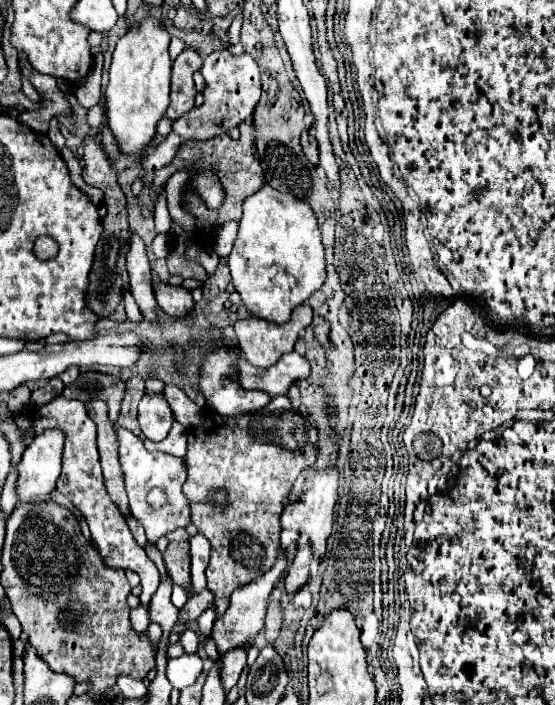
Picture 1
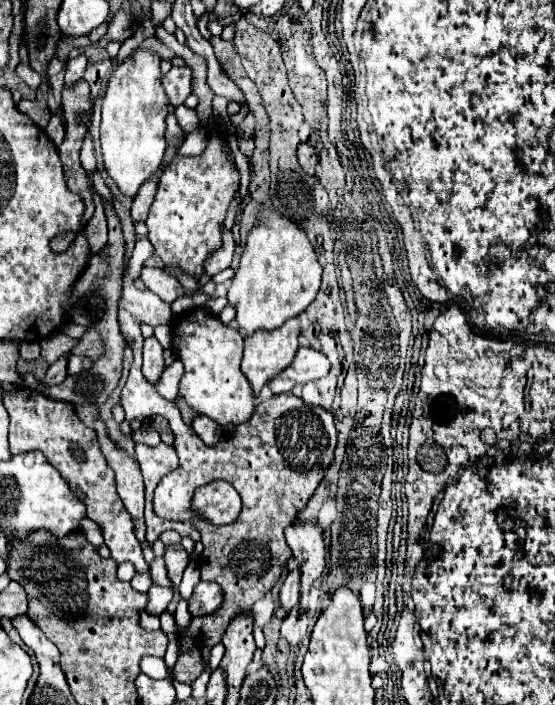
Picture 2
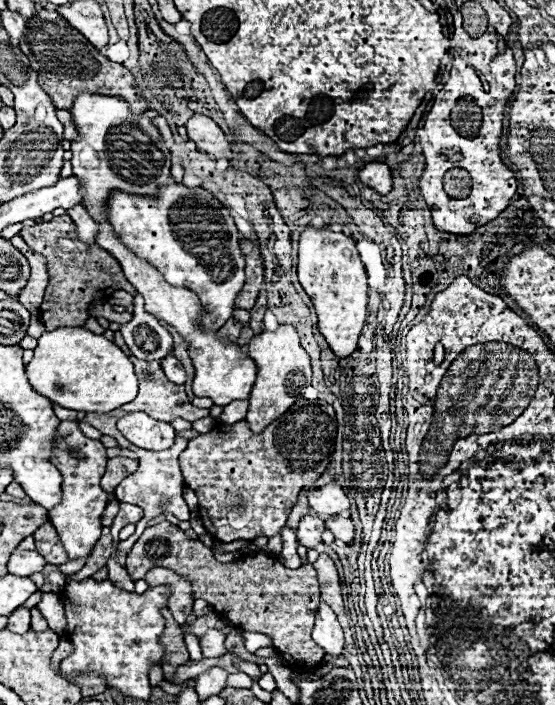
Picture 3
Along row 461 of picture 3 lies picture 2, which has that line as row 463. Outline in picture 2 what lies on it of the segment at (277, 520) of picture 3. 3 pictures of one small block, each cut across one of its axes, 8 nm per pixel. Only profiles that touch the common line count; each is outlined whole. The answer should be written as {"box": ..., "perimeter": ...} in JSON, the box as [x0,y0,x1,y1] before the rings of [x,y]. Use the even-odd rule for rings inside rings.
{"box":[120,356,336,680],"perimeter":[[[134,356],[130,376],[120,396],[126,412],[124,422],[120,422],[120,430],[124,436],[132,436],[132,418],[161,415],[170,422],[176,436],[174,448],[180,458],[180,468],[162,478],[156,486],[154,512],[160,518],[188,520],[196,526],[204,544],[204,552],[198,560],[202,580],[212,580],[224,590],[224,606],[216,610],[216,614],[192,618],[186,628],[176,626],[180,654],[174,664],[174,680],[194,680],[206,670],[210,650],[222,640],[228,624],[236,616],[250,612],[252,606],[278,582],[286,560],[292,556],[286,546],[284,528],[294,524],[298,514],[304,512],[308,500],[314,496],[326,474],[326,466],[332,464],[336,450],[336,426],[334,416],[322,406],[308,406],[302,398],[278,394],[266,402],[260,402],[252,418],[238,424],[232,436],[224,434],[216,446],[206,446],[194,430],[182,422],[178,406],[164,400],[144,378],[140,366],[142,358]],[[214,480],[230,482],[242,498],[242,512],[236,522],[228,526],[214,526],[190,506],[194,490],[200,488],[200,484]],[[182,636],[192,636],[192,644],[186,644]]]}

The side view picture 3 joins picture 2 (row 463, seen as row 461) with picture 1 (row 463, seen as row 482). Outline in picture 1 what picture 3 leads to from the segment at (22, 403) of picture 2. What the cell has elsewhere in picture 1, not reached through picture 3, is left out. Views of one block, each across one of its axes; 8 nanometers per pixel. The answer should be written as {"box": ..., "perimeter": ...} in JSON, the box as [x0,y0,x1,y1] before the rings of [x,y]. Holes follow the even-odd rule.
{"box":[32,396,160,606],"perimeter":[[[58,396],[52,402],[48,402],[46,406],[38,408],[36,414],[32,416],[32,422],[36,422],[36,432],[46,430],[46,428],[64,428],[66,430],[62,471],[56,483],[56,490],[62,492],[86,518],[86,522],[90,526],[92,542],[94,542],[96,550],[100,552],[102,560],[114,568],[134,570],[142,578],[140,602],[146,606],[160,584],[160,574],[158,574],[156,564],[146,556],[144,548],[136,544],[122,512],[116,508],[116,504],[110,500],[110,496],[106,492],[102,468],[100,468],[100,456],[96,450],[96,428],[92,426],[92,420],[88,418],[84,404],[80,400],[68,400],[64,396]]]}

